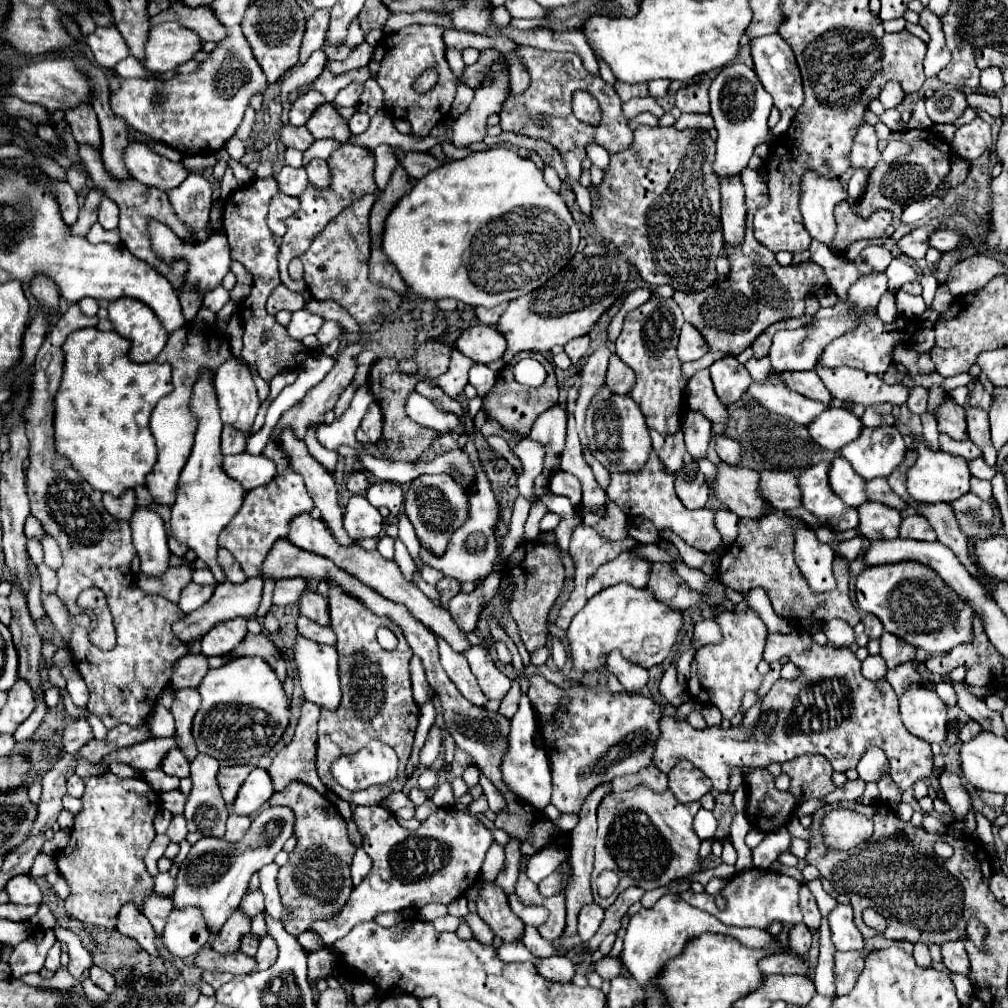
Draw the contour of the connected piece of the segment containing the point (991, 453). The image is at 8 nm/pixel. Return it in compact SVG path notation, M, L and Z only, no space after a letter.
M966 407L966 423L968 423L968 439L982 449L988 465L996 465L997 450L992 447L988 413L980 407Z

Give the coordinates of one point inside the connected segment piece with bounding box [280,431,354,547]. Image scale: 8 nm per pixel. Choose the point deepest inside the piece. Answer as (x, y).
(319, 482)

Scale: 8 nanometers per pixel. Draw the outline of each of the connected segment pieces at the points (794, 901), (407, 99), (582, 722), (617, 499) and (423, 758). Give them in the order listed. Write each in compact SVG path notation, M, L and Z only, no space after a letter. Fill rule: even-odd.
M746 869L742 873L736 873L734 877L730 877L730 881L722 887L720 895L726 899L728 907L726 911L718 911L716 903L714 903L714 895L702 891L702 893L692 893L692 891L684 891L680 893L680 897L692 905L698 907L710 915L714 915L716 919L720 919L724 925L734 925L734 927L758 927L758 929L766 929L768 925L772 925L774 921L780 923L788 923L788 925L796 925L802 921L802 913L798 909L798 889L800 883L788 875L776 873L776 871L768 871L768 869Z
M410 25L398 31L398 41L396 47L390 49L376 49L370 63L366 65L370 71L370 77L376 79L376 83L384 91L384 109L392 117L408 119L412 125L414 135L428 135L430 129L436 123L442 123L448 113L450 105L454 101L454 91L456 91L456 77L452 75L446 55L444 55L444 41L438 25ZM426 69L436 69L438 71L438 81L436 85L426 91L418 93L414 91L414 81L426 71Z
M538 673L526 675L530 687L528 697L538 713L540 719L540 735L544 743L544 751L550 757L552 767L552 805L560 813L578 813L586 795L600 783L612 781L618 775L636 773L642 767L648 767L652 763L652 737L654 743L658 739L658 721L660 721L660 705L654 699L648 699L644 695L626 695L626 693L612 693L606 685L606 675L600 675L600 681L596 687L584 687L578 685L570 691L564 691L544 679Z
M656 451L650 453L648 463L644 463L644 467L640 471L624 471L624 473L610 473L610 485L608 485L608 497L626 513L628 519L632 517L640 517L640 519L648 519L654 523L654 527L658 531L674 531L678 537L682 537L690 547L696 547L700 551L714 551L722 537L714 527L714 513L706 507L702 509L686 509L676 491L674 491L674 481L676 481L676 473L670 473L664 463L660 461L660 457L656 455Z
M432 725L430 731L428 731L428 737L426 737L426 743L424 747L420 749L420 765L422 767L430 767L432 761L438 757L438 753L442 751L442 737L440 737L440 725Z

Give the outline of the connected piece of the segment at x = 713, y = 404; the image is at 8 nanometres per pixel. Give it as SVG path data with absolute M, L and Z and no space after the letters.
M700 369L696 375L688 379L686 401L690 409L704 413L712 423L724 423L728 417L726 407L720 403L720 399L714 393L708 369Z

